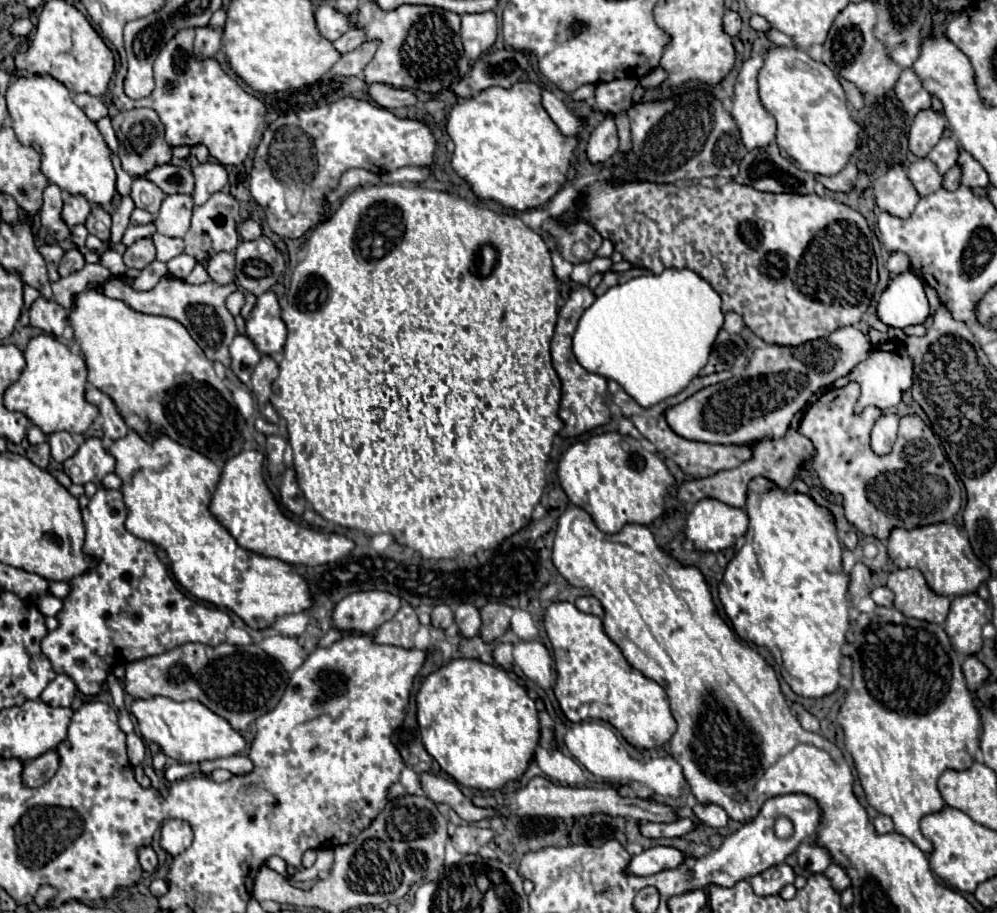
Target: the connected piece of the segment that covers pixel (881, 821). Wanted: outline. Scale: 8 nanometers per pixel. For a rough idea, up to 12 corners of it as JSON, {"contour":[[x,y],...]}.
{"contour":[[878,814],[874,828],[878,834],[894,832],[888,816]]}

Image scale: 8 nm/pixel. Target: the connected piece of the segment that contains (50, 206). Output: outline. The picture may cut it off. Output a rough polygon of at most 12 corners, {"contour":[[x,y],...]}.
{"contour":[[44,190],[42,226],[60,242],[70,236],[62,220],[62,190]]}

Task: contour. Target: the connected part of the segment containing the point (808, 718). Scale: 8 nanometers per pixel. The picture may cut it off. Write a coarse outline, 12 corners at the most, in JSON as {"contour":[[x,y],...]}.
{"contour":[[792,702],[798,712],[804,730],[818,732],[818,718],[812,716],[804,706]]}

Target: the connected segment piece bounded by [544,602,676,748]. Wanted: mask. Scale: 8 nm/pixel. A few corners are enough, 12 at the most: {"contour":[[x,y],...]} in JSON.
{"contour":[[552,602],[544,628],[570,722],[610,722],[636,748],[672,738],[664,688],[598,616]]}

